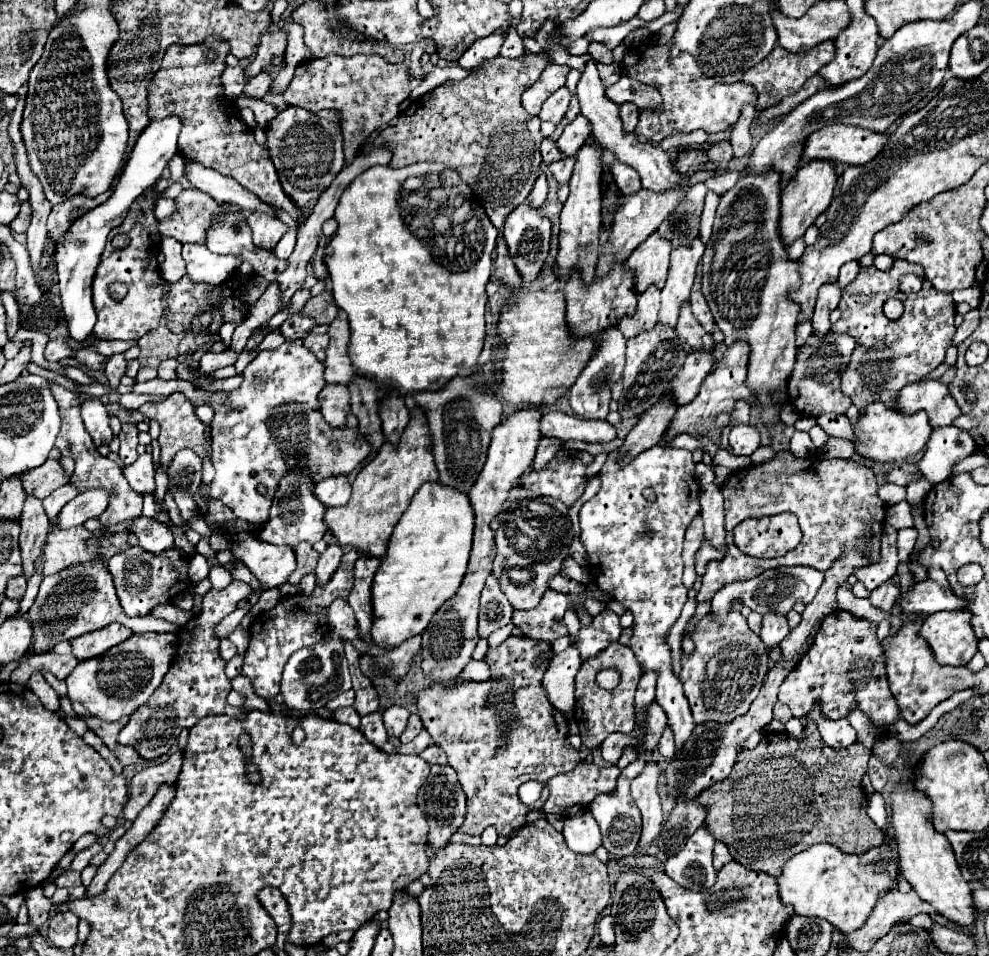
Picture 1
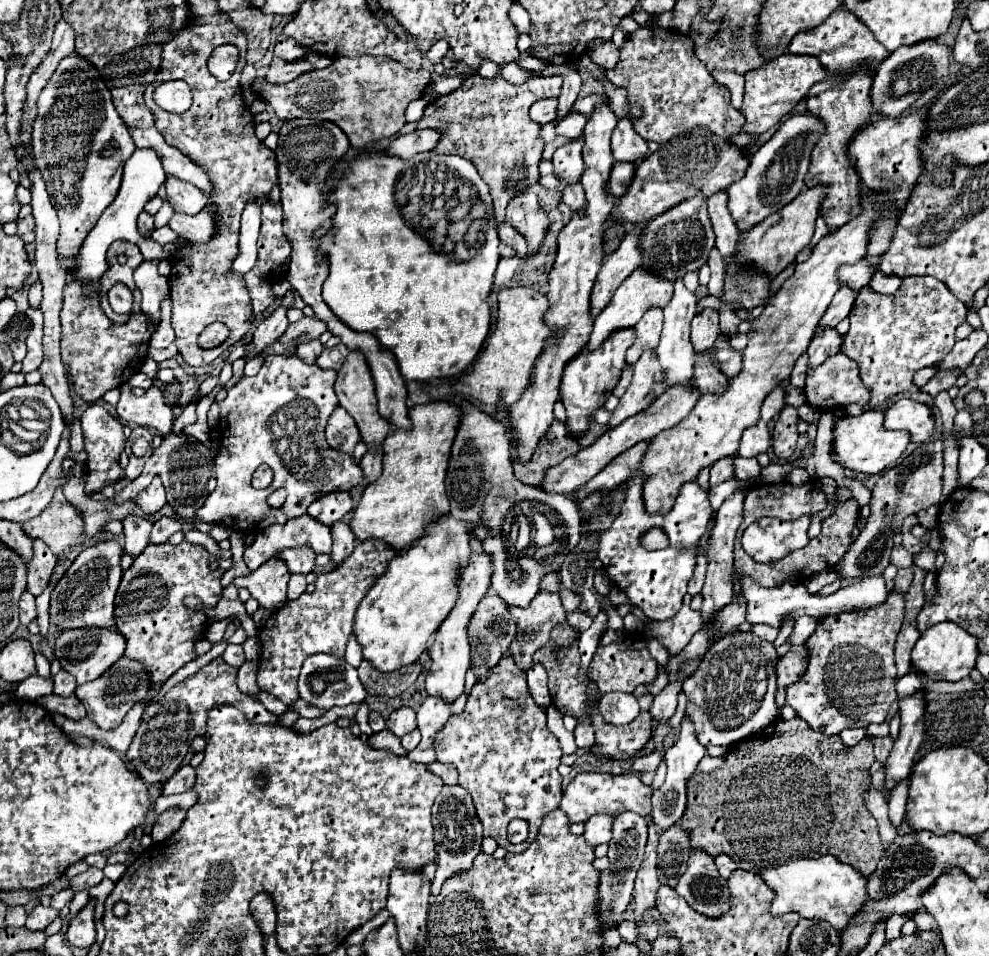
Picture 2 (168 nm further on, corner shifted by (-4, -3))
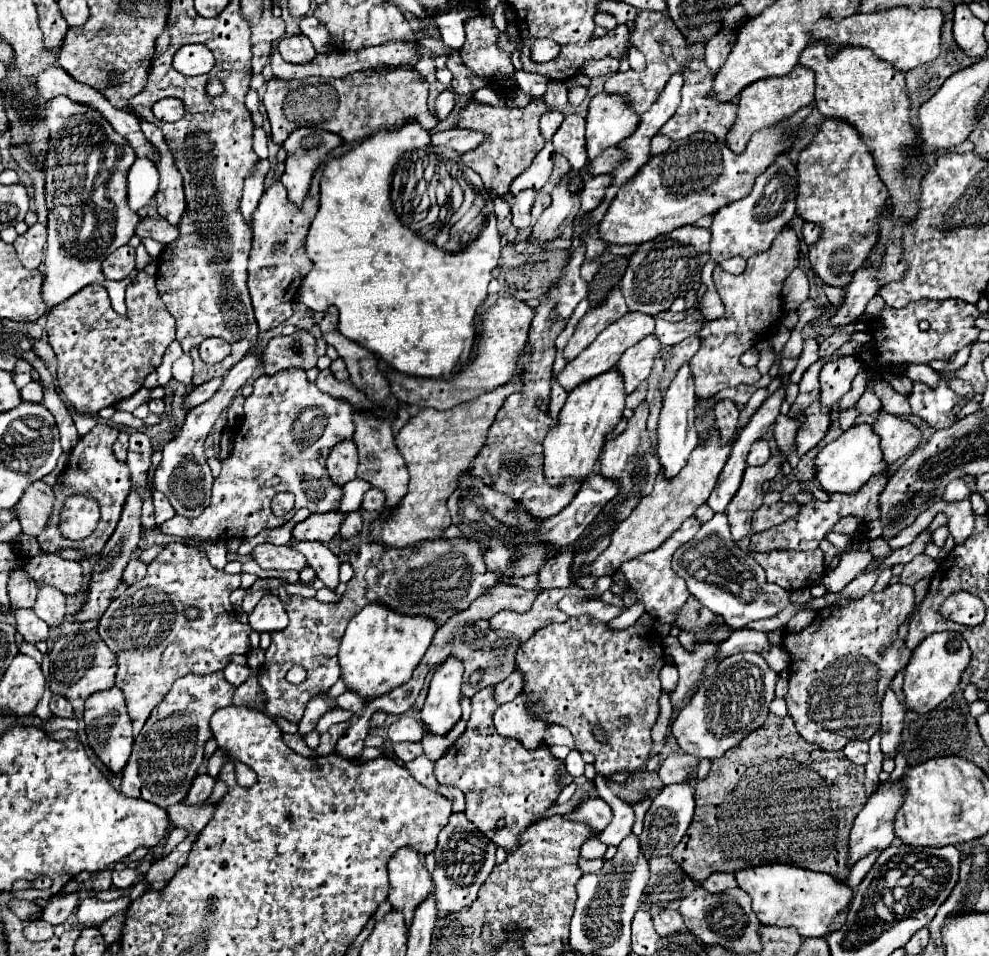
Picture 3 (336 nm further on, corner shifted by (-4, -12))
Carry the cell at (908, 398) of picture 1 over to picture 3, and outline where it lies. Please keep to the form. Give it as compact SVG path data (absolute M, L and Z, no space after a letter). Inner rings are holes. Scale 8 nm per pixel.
M885 411L879 413L877 421L873 423L873 431L881 437L881 451L887 463L911 455L919 447L923 437L915 425Z

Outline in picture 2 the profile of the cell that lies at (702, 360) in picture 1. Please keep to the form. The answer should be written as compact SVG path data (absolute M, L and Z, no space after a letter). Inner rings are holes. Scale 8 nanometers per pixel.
M691 384L689 386L679 386L679 388L669 388L665 394L661 394L661 398L657 398L649 408L645 408L643 412L627 418L623 424L619 424L613 430L607 430L593 446L579 450L575 456L565 458L563 462L547 468L543 482L539 484L541 490L545 492L553 492L553 494L571 494L577 488L581 488L585 482L589 482L597 472L601 472L615 456L619 456L621 452L629 450L631 446L645 442L645 440L653 440L659 432L673 428L675 424L679 424L685 416L689 416L689 412L693 410L695 402L699 398L697 388Z

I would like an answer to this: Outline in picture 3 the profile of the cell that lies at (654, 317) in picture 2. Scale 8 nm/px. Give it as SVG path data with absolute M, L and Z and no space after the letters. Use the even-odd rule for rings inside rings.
M651 333L639 343L629 347L619 359L619 371L625 379L625 391L631 393L641 381L647 379L655 357L661 355L661 341Z

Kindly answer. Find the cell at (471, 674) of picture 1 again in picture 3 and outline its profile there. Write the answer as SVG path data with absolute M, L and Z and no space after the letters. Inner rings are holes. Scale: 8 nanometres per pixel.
M421 755L409 763L405 763L405 767L409 769L409 773L421 781L423 785L427 785L427 789L435 791L437 789L437 779L435 779L435 773L433 773L433 761L427 757L427 755Z

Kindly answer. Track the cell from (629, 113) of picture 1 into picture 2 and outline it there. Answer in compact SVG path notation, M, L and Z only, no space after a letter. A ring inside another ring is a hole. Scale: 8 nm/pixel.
M619 120L611 136L613 158L621 162L637 162L649 154L647 140L643 140L631 126L629 120Z

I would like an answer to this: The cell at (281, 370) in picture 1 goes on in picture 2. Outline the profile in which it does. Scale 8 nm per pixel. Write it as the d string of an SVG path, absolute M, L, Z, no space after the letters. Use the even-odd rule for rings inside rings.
M279 354L267 356L257 376L243 378L227 392L225 400L219 402L221 438L215 456L217 488L197 512L203 522L255 534L265 526L285 524L285 520L305 514L313 500L329 492L349 492L361 482L361 468L353 458L325 444L327 420L339 406L333 390L335 378L335 370L321 370L319 366L305 364L297 356ZM263 462L271 466L275 478L269 488L255 490L251 486L251 474ZM277 488L287 488L287 502L275 510L267 504L267 496Z

